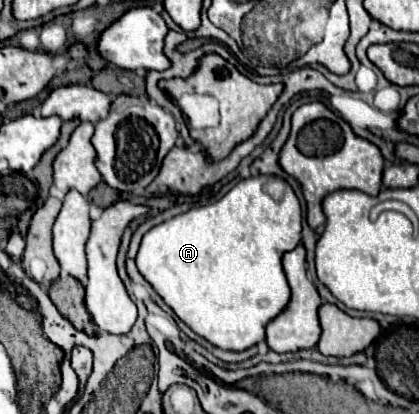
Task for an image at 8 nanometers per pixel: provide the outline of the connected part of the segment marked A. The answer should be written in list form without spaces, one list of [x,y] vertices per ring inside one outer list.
[[[264,176],[240,180],[218,202],[150,228],[136,256],[138,272],[176,316],[222,350],[242,352],[266,340],[266,324],[290,302],[282,256],[300,244],[302,210],[290,186],[284,200],[276,202],[262,190],[264,180]]]

